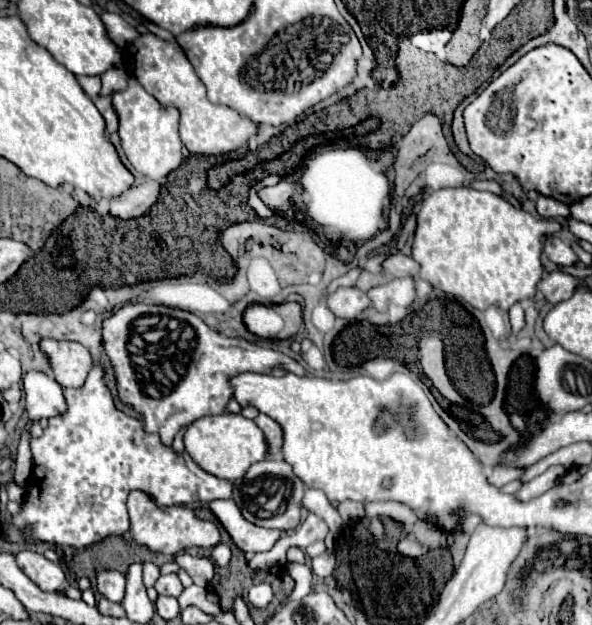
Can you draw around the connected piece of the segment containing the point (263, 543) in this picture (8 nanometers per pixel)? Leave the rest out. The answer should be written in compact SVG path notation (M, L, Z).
M217 499L209 503L211 513L217 517L217 521L225 527L225 531L231 535L233 543L241 551L269 551L275 541L279 539L277 529L265 529L249 523L233 499Z

